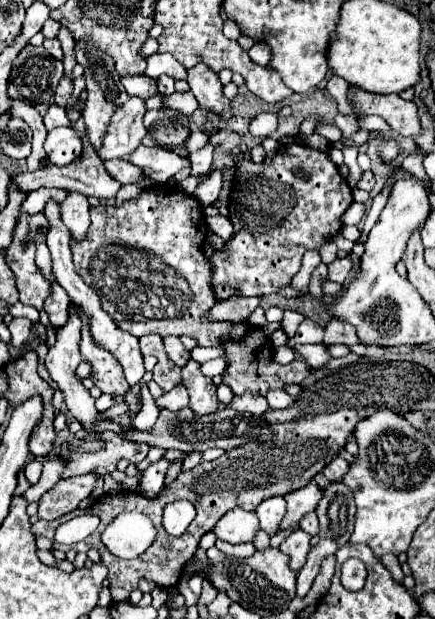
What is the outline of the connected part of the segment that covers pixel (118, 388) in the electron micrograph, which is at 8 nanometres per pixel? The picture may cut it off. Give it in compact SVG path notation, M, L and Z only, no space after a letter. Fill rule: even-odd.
M83 315L83 331L81 331L81 355L93 365L91 379L103 393L113 393L125 397L131 389L125 381L123 369L119 367L119 361L113 355L107 355L107 351L99 351L95 343L91 343L91 335L87 331L87 315Z

